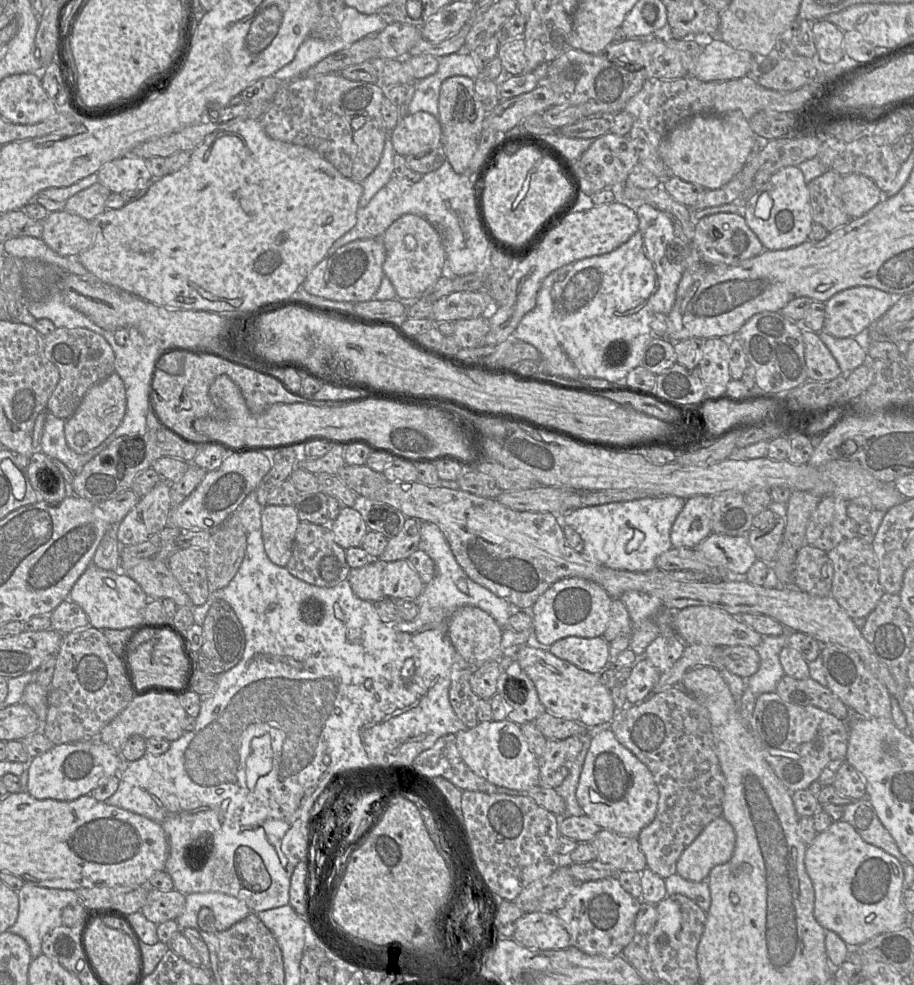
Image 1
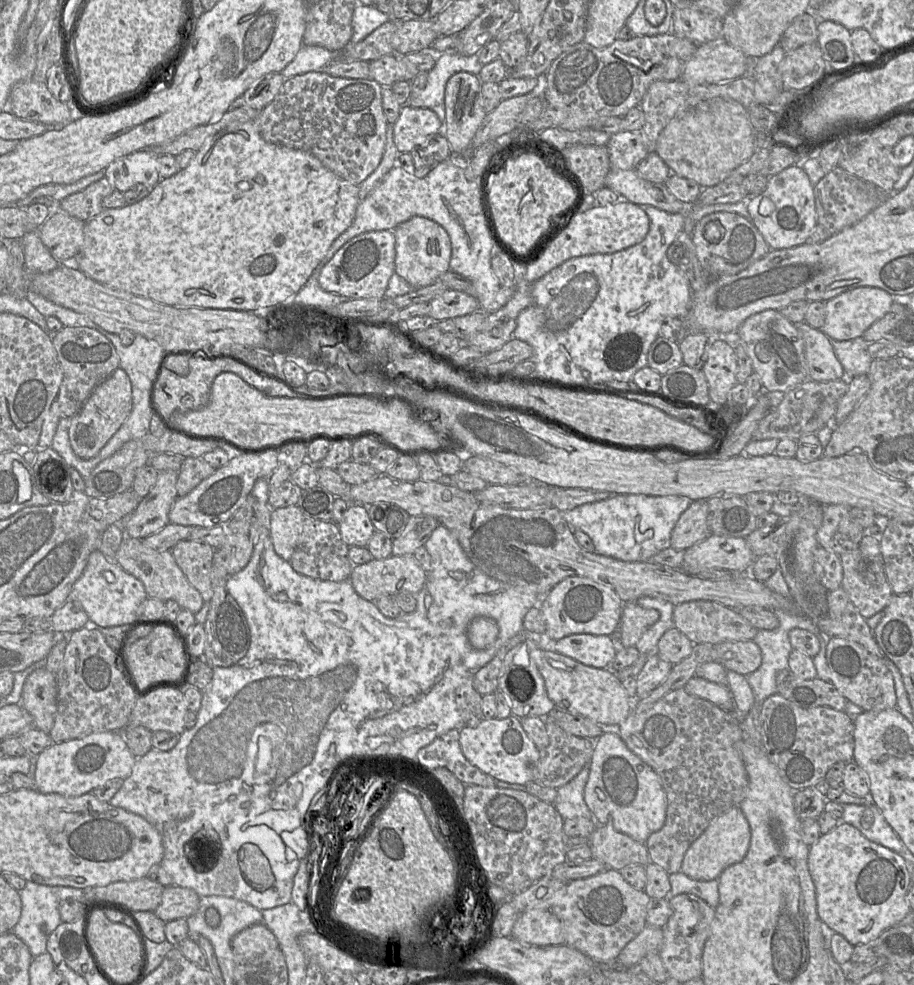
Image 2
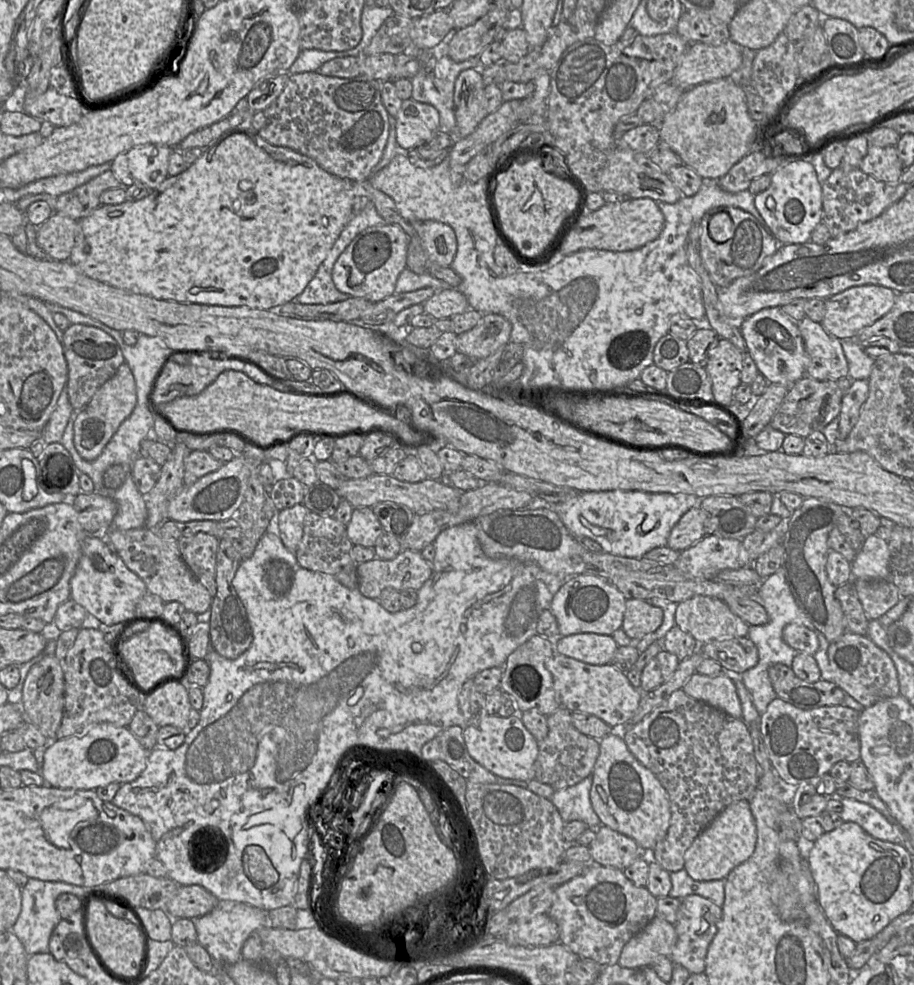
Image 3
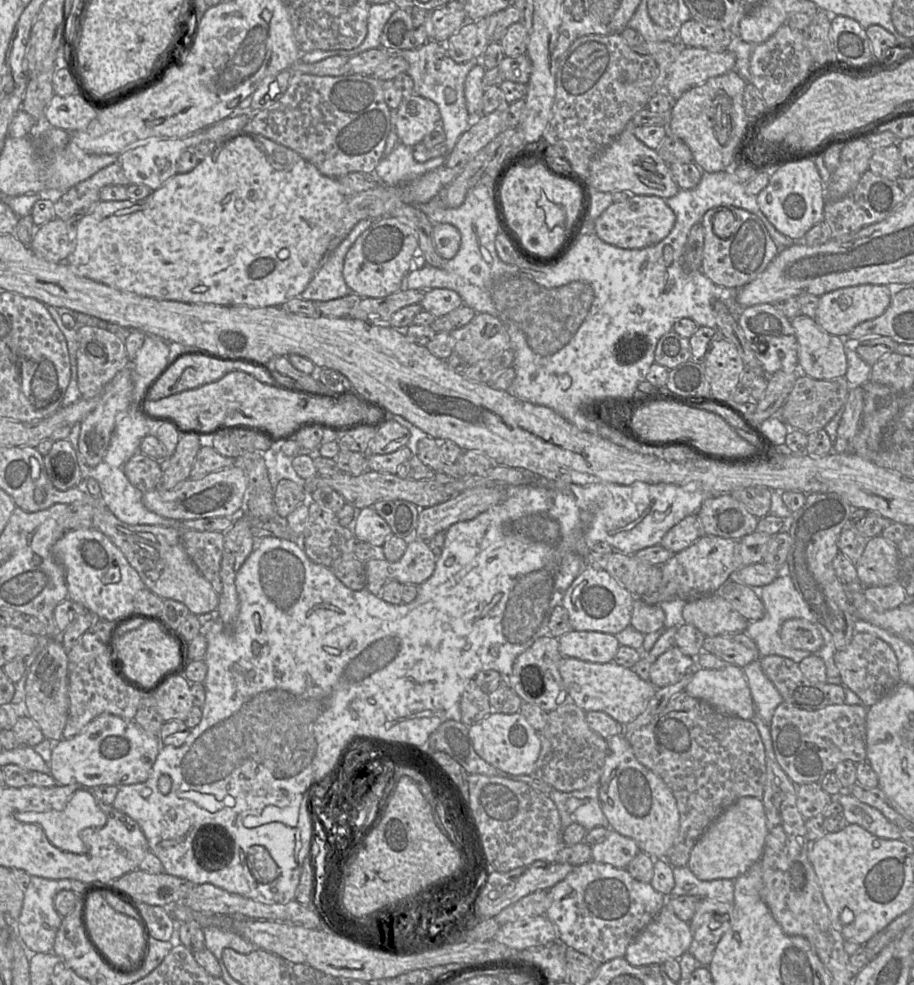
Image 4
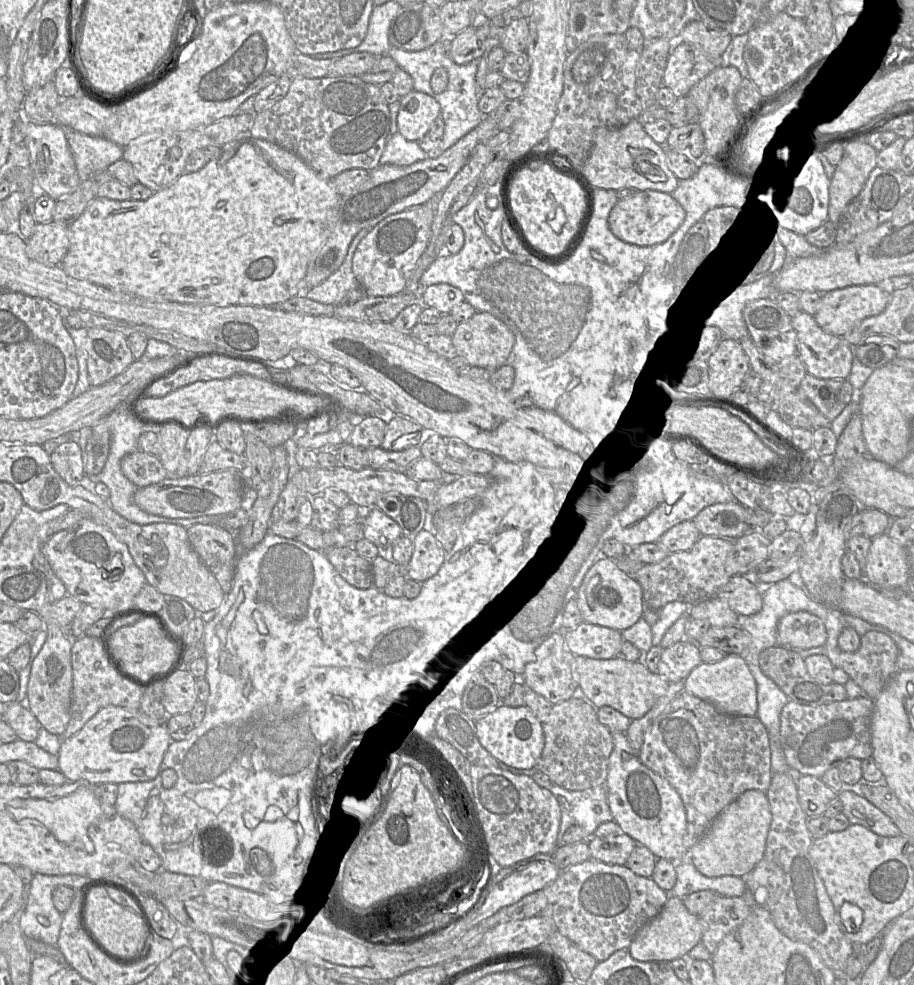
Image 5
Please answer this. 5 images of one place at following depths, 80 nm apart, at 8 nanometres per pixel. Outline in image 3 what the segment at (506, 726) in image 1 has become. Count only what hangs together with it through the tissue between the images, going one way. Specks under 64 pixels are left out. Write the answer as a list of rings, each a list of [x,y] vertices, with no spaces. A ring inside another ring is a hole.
[[[520,714],[509,717],[487,715],[478,723],[463,728],[469,755],[491,773],[506,779],[530,781],[535,778],[538,741],[524,726]]]

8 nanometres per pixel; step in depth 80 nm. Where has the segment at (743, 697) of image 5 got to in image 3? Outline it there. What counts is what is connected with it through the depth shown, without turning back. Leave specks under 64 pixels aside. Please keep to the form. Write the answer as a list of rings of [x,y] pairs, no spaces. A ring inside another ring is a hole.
[[[694,673],[682,688],[685,693],[734,718],[742,718],[742,707],[734,680],[726,673],[710,677]]]

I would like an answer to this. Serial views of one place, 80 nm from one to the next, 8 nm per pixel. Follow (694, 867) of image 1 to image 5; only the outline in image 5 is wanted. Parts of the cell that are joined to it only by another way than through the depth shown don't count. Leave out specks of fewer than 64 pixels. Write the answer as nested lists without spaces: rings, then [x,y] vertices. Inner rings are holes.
[[[745,791],[713,820],[707,832],[691,848],[690,862],[706,877],[745,877],[764,856],[771,820],[766,792]]]

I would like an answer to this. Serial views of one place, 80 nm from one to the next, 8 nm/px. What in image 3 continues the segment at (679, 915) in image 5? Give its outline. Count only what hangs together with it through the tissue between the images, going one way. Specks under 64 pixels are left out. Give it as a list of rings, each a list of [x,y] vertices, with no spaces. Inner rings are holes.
[[[655,916],[624,945],[618,964],[625,968],[652,967],[658,957],[670,957],[676,942],[674,925]]]

